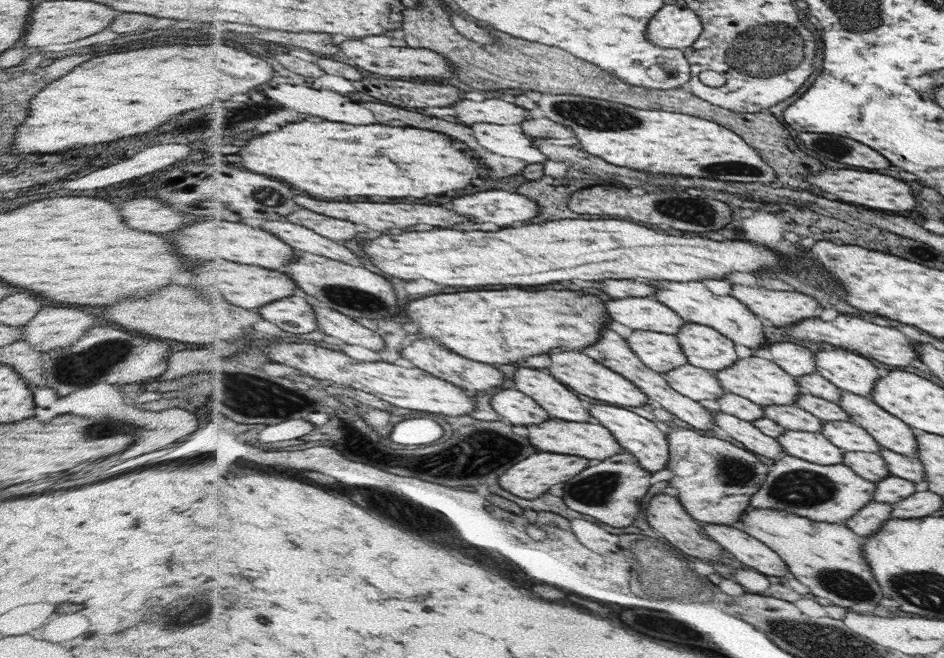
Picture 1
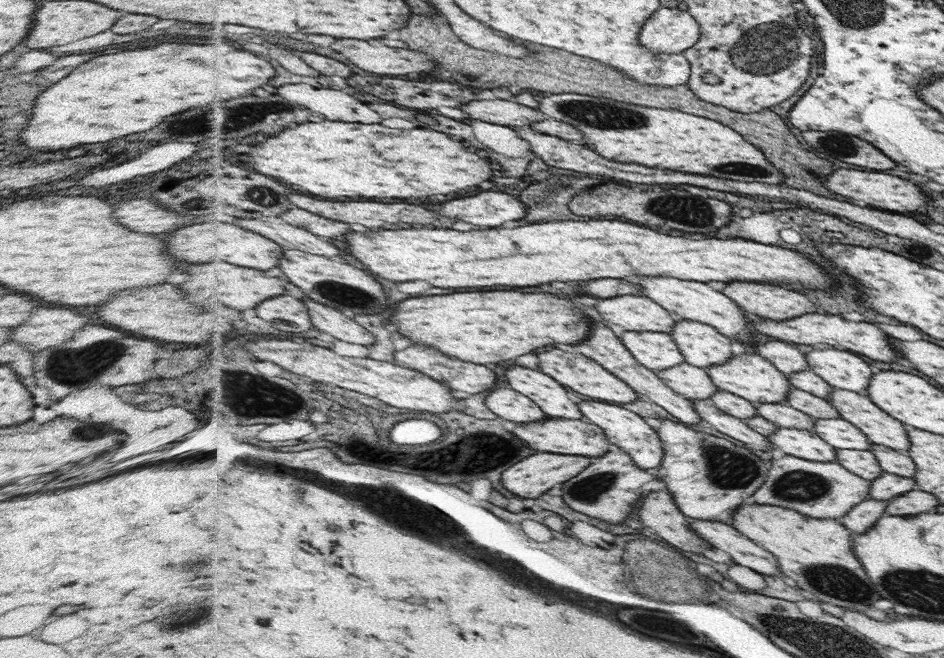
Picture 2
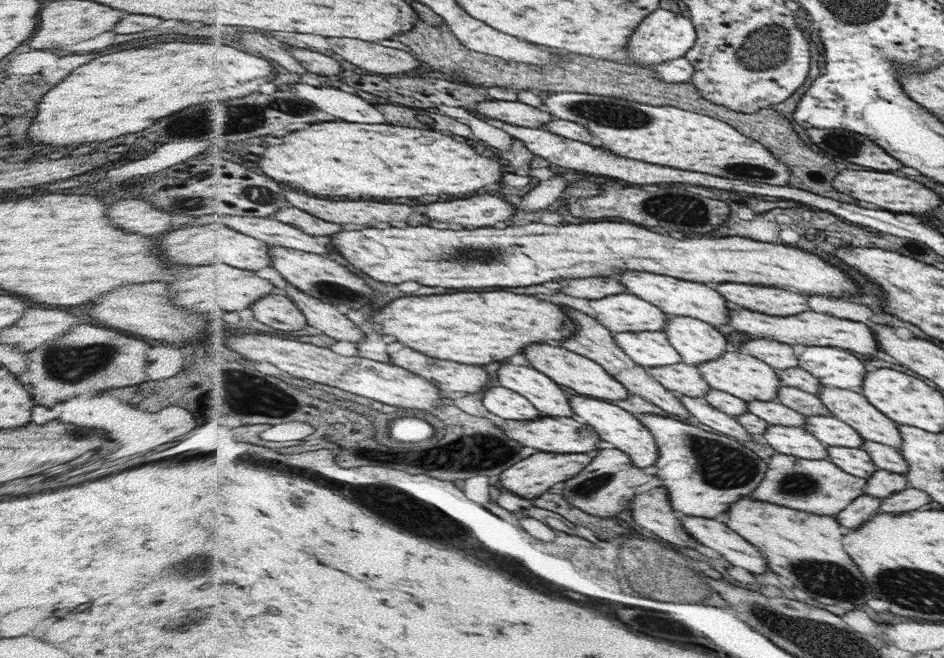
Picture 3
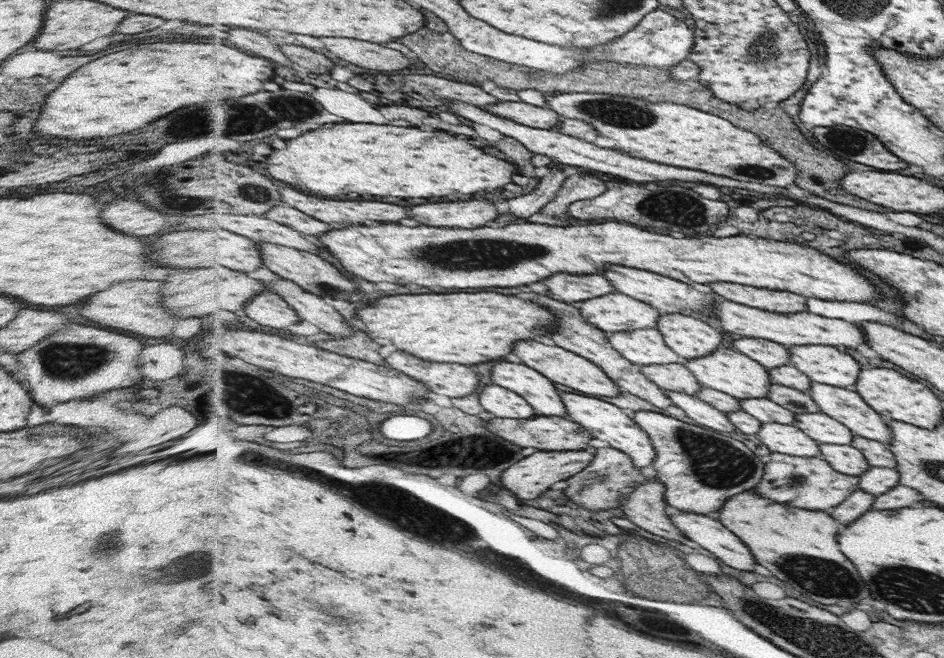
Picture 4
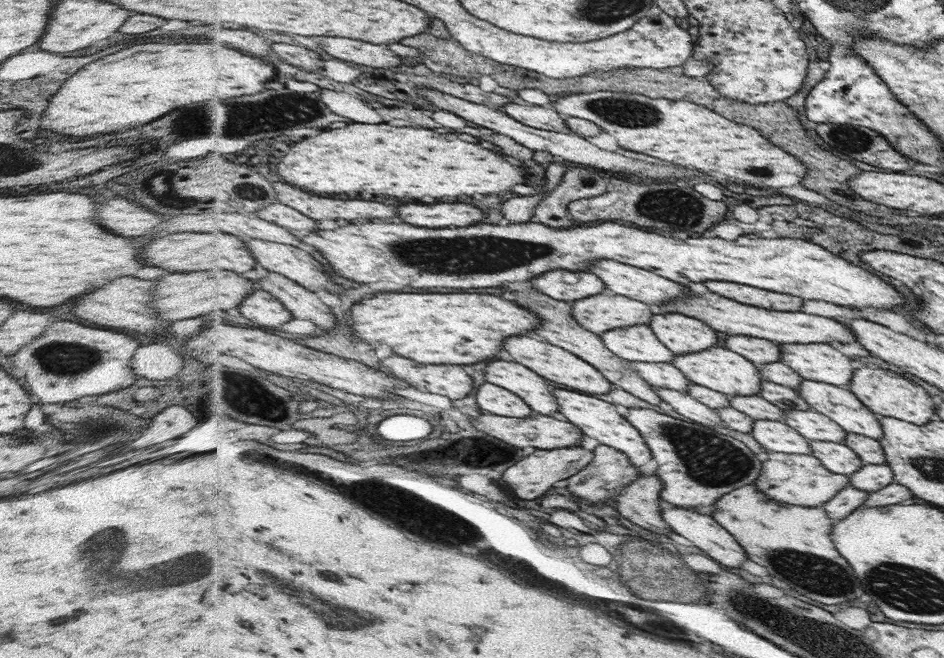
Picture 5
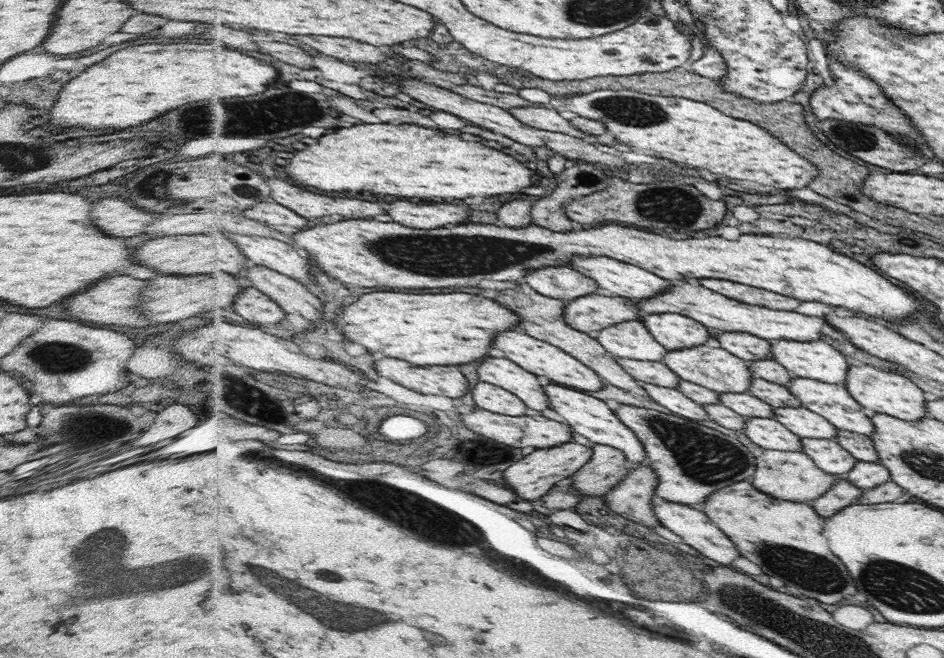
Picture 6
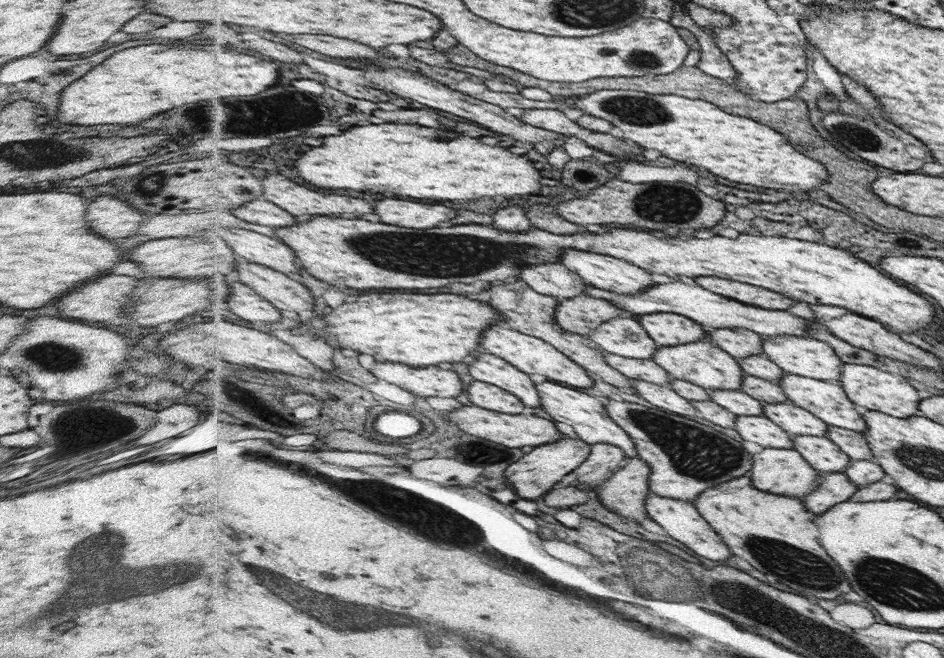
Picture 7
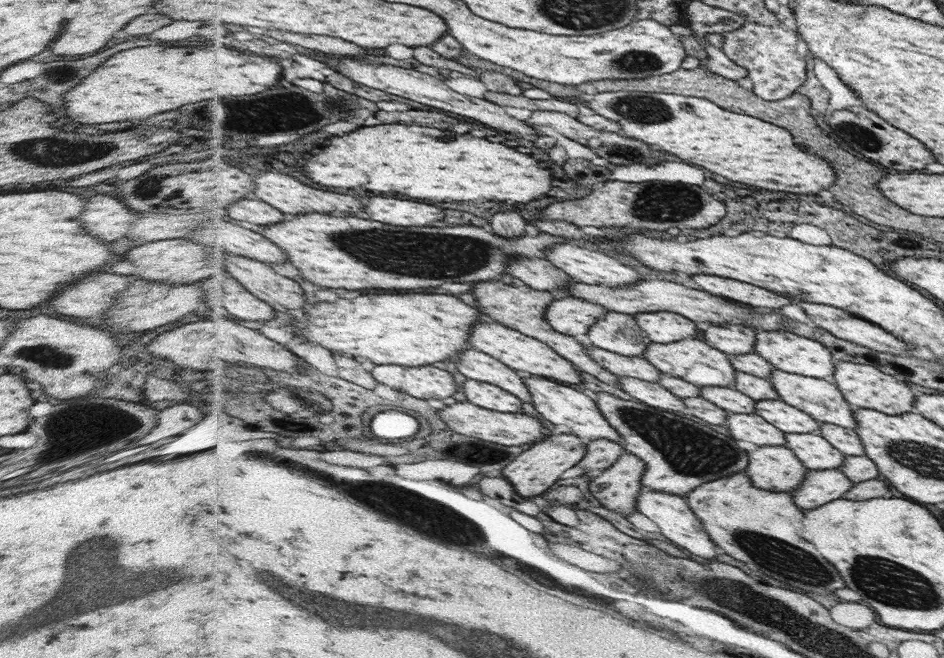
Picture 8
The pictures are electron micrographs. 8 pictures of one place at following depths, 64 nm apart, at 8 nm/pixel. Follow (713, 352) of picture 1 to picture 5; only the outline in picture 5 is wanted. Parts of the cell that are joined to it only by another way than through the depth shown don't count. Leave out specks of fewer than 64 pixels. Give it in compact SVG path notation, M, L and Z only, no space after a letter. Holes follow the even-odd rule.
M655 311L650 326L673 353L692 354L721 345L722 336L696 317Z

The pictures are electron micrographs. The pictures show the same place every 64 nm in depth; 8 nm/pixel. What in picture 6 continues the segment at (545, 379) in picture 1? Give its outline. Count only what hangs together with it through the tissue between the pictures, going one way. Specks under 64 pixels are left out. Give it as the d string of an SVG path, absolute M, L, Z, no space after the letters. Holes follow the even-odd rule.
M486 356L484 362L476 367L479 379L504 388L518 397L531 411L538 413L551 408L550 398L542 390L534 373L520 367L519 364L504 358Z

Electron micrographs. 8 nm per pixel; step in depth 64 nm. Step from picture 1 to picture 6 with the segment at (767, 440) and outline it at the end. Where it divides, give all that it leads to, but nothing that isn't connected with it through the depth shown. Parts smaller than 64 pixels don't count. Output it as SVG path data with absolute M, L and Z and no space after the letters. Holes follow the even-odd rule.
M641 382L641 385L646 389L650 400L665 406L674 414L684 416L684 418L690 420L701 420L704 423L713 422L713 420L710 420L710 415L708 415L703 405L681 394L678 389L664 388L644 382Z

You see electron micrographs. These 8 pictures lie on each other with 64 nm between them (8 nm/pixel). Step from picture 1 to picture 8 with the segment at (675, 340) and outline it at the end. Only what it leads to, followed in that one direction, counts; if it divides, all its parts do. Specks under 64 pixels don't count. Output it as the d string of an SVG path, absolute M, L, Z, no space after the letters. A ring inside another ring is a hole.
M609 311L598 323L591 326L584 337L588 343L624 356L641 356L651 343L632 315Z

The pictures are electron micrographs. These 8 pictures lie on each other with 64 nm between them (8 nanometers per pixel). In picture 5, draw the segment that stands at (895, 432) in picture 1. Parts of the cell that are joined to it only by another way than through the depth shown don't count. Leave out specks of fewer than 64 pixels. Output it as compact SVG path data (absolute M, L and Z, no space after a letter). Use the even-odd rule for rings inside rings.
M802 380L798 393L818 411L835 420L847 432L862 434L879 441L884 436L879 416L846 387L814 380Z

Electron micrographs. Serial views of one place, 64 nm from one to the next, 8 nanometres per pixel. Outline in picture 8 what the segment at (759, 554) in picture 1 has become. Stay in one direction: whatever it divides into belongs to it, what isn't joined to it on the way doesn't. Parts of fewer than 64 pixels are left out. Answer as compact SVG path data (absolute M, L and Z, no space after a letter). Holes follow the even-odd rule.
M644 488L639 494L636 510L650 518L652 522L655 522L660 528L660 533L669 542L676 543L678 547L682 547L684 550L692 552L692 554L712 560L712 558L716 558L721 553L720 547L704 530L704 525L698 520L699 516L696 516L696 513L690 510L690 506L684 502L684 497Z

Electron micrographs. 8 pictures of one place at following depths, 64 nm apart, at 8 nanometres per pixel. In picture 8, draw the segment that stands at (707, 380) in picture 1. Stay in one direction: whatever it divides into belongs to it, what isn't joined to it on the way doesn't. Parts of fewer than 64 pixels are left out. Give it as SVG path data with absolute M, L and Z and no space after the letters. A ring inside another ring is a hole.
M585 341L588 352L592 359L598 361L604 368L622 377L638 378L646 382L656 382L660 380L660 370L650 364L642 356L624 356L612 351L598 348Z

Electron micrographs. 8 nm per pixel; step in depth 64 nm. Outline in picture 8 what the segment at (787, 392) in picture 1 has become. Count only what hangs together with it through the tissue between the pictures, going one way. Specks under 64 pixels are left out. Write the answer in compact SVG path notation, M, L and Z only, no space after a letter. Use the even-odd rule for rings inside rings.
M688 338L671 344L652 343L641 356L658 368L661 373L681 378L699 387L732 387L732 384L735 383L736 371L730 356L702 340Z

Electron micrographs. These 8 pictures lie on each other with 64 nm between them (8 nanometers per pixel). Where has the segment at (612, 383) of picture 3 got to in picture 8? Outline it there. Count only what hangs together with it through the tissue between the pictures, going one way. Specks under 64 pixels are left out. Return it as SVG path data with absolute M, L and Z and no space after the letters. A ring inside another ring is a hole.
M480 316L482 322L476 322L472 328L470 336L470 348L480 352L488 353L500 362L507 364L521 374L544 377L563 384L580 384L583 380L582 372L574 368L572 363L566 357L560 356L551 345L543 341L535 340L535 337L528 336L524 333L517 332L516 329L508 328L499 321L490 322L490 318Z

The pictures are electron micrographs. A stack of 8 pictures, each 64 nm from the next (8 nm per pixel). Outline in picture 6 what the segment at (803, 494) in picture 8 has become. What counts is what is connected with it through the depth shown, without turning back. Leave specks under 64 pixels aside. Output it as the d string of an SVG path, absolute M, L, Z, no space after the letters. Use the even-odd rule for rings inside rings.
M845 476L838 478L838 482L820 498L812 500L812 507L823 515L823 518L834 516L838 510L846 508L848 504L856 503L856 498L860 498L863 489L854 486Z

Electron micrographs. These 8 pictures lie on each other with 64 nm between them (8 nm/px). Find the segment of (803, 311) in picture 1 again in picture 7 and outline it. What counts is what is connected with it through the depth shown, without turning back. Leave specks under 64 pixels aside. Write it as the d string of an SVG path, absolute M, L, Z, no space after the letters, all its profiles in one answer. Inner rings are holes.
M698 276L696 284L715 292L716 294L740 301L750 306L766 310L788 310L796 302L792 298L782 296L783 293L764 290L752 284L742 284L736 280L726 280L724 277Z

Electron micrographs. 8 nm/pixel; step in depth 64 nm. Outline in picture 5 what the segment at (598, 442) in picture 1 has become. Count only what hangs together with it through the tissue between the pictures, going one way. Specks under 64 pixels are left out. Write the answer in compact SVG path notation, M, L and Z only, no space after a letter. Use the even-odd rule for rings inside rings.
M482 412L476 418L472 419L472 424L478 430L494 436L506 444L518 446L518 448L526 448L526 446L534 446L540 450L554 450L554 448L572 448L572 446L582 446L583 432L572 424L571 421L557 420L556 417L533 413L524 418L514 418L508 416L500 416L492 413Z

